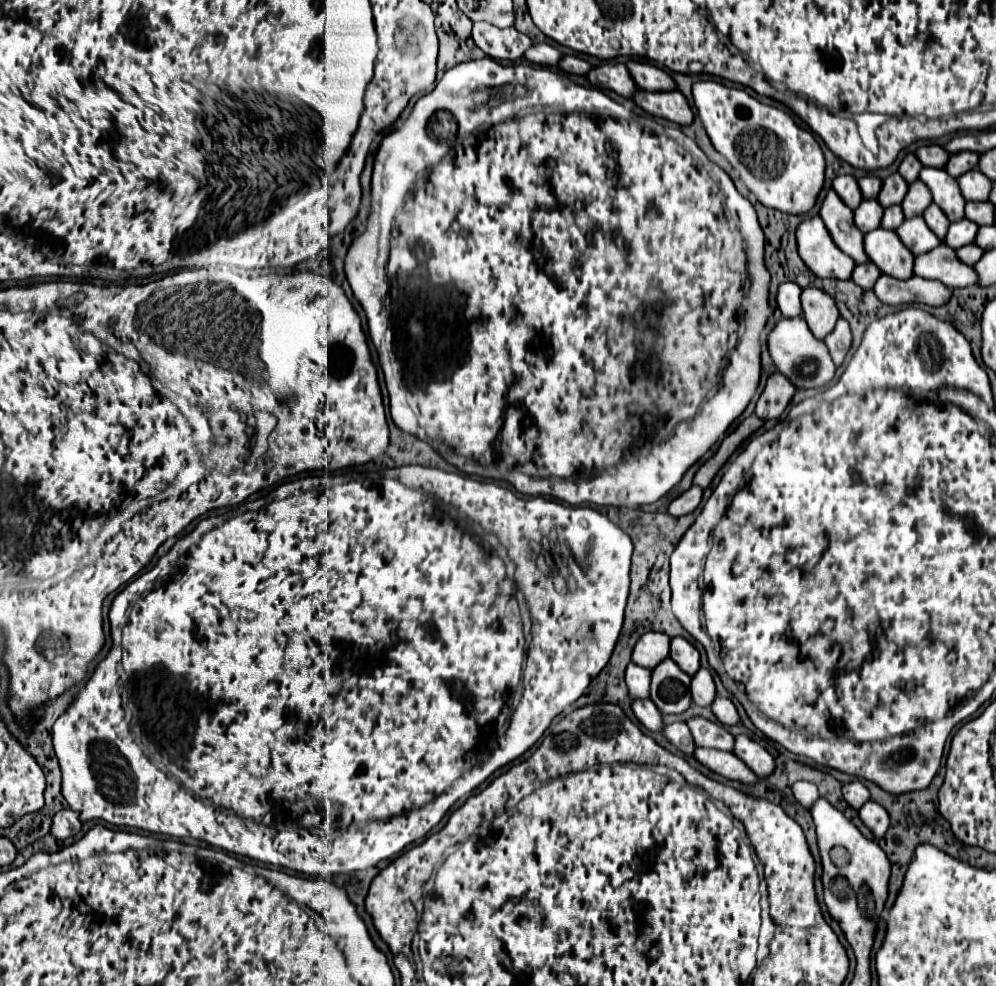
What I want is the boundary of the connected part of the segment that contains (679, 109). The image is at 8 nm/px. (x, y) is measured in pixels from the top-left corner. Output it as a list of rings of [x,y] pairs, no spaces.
[[[636,91],[632,99],[638,107],[642,107],[646,113],[668,119],[678,125],[692,125],[694,113],[686,101],[686,97],[680,91],[662,91],[662,93],[652,93],[652,91]]]

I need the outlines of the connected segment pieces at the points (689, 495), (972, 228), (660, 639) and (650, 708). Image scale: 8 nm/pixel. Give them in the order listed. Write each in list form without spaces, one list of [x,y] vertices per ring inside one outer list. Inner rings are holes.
[[[692,485],[688,491],[684,491],[680,497],[676,497],[670,507],[668,507],[668,513],[678,517],[678,515],[688,515],[692,513],[702,501],[702,489],[698,485]]]
[[[962,219],[962,221],[950,225],[950,231],[948,231],[948,237],[944,243],[950,245],[952,249],[960,249],[964,245],[974,243],[976,233],[978,233],[978,225],[968,221],[968,219]]]
[[[646,633],[634,647],[632,661],[640,667],[654,669],[668,657],[668,653],[670,653],[670,637],[666,637],[664,633]]]
[[[650,699],[632,701],[632,711],[648,731],[662,731],[662,727],[664,727],[662,713]]]

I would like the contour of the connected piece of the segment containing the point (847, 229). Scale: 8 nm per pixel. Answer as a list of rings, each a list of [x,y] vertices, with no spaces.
[[[834,189],[828,191],[824,205],[820,209],[820,217],[826,223],[834,243],[850,255],[856,263],[870,261],[864,251],[864,233],[854,225],[852,209],[846,207],[846,203],[834,193]]]

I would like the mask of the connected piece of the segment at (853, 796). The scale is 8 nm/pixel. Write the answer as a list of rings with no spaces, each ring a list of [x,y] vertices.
[[[854,781],[854,783],[844,785],[844,787],[842,787],[842,793],[844,793],[846,803],[848,803],[854,811],[858,811],[858,809],[860,809],[868,799],[870,799],[868,789],[866,789],[860,781]]]

